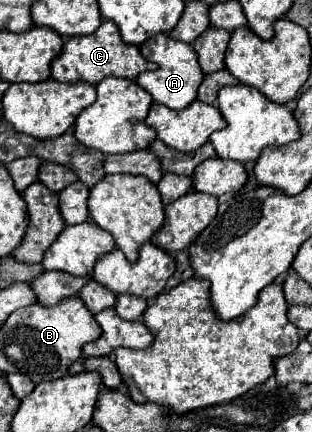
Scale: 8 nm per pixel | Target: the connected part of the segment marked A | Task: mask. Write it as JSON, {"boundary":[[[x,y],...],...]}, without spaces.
{"boundary":[[[155,35],[141,45],[141,55],[147,61],[153,61],[159,65],[155,71],[145,71],[137,77],[137,83],[143,89],[147,89],[147,93],[153,97],[155,103],[163,103],[163,105],[179,111],[179,109],[185,109],[189,103],[195,101],[197,87],[203,81],[203,71],[197,63],[195,49],[191,45],[187,45],[183,41],[175,41],[167,35]]]}

